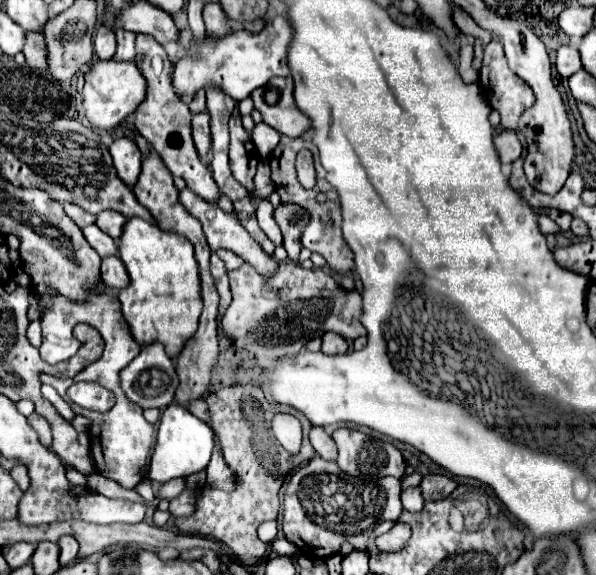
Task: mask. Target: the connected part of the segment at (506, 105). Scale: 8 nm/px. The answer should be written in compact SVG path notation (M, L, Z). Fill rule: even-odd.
M492 38L492 42L484 48L484 62L482 64L486 68L486 72L480 74L480 86L482 86L484 98L488 100L488 104L494 110L498 110L498 114L502 118L502 128L518 130L518 118L520 118L520 114L528 106L534 104L534 92L532 92L532 88L520 76L516 76L508 68L508 62L506 62L506 56L504 56L504 50L502 50L502 44L496 38Z

